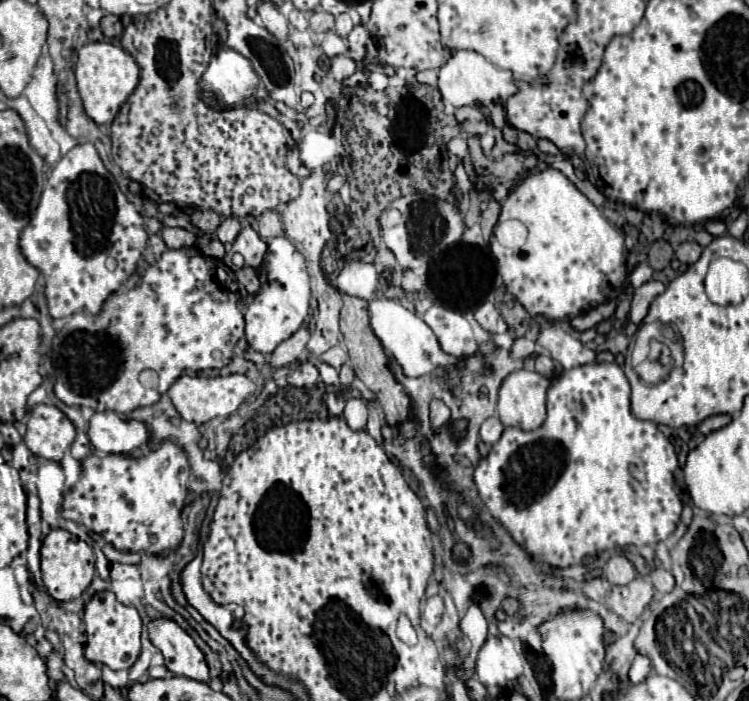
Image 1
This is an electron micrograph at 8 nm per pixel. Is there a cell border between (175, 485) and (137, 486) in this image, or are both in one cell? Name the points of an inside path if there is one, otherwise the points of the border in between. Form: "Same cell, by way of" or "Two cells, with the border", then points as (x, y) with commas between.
Same cell, by way of (154, 498)

